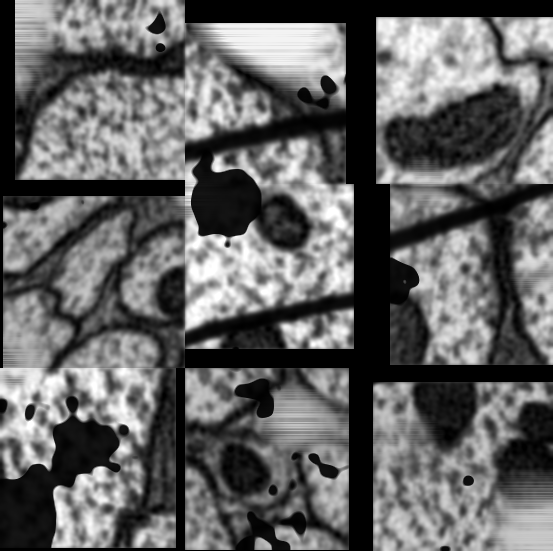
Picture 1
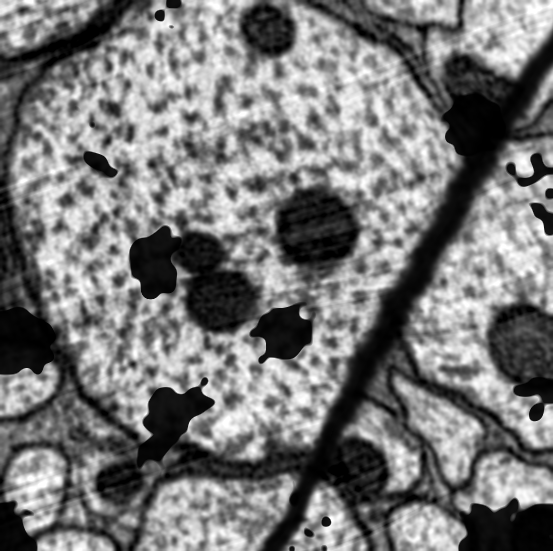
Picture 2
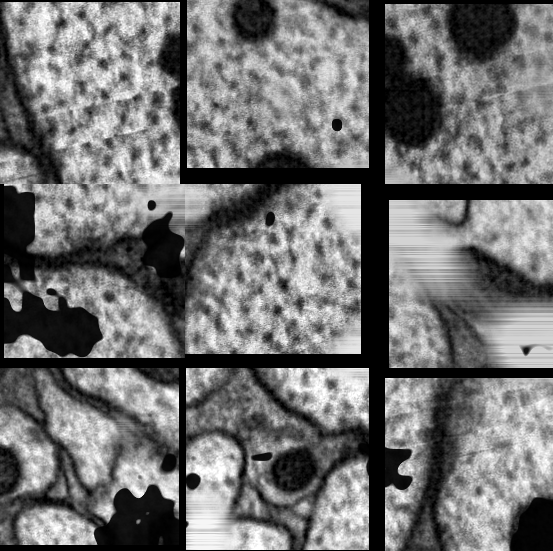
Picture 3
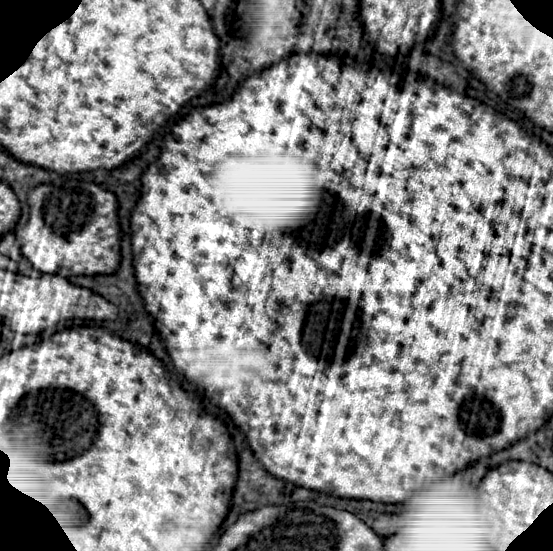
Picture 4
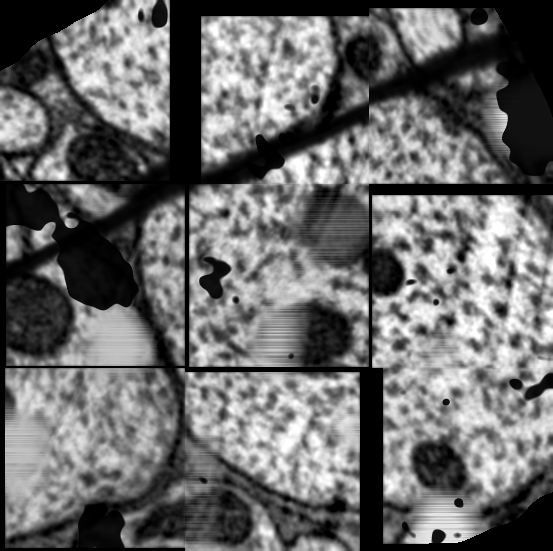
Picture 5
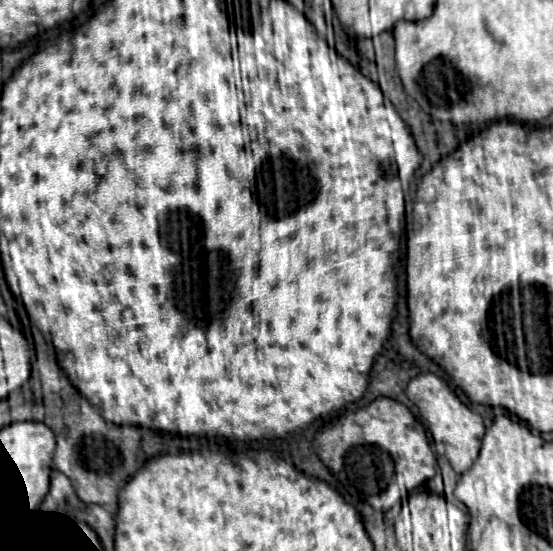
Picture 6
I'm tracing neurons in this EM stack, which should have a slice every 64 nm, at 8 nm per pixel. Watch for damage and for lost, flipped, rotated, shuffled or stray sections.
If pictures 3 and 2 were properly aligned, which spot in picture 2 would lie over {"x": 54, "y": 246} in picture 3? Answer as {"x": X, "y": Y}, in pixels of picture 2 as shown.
{"x": 255, "y": 454}

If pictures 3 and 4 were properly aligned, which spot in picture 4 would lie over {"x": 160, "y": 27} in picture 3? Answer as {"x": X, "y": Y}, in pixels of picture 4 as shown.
{"x": 400, "y": 236}

